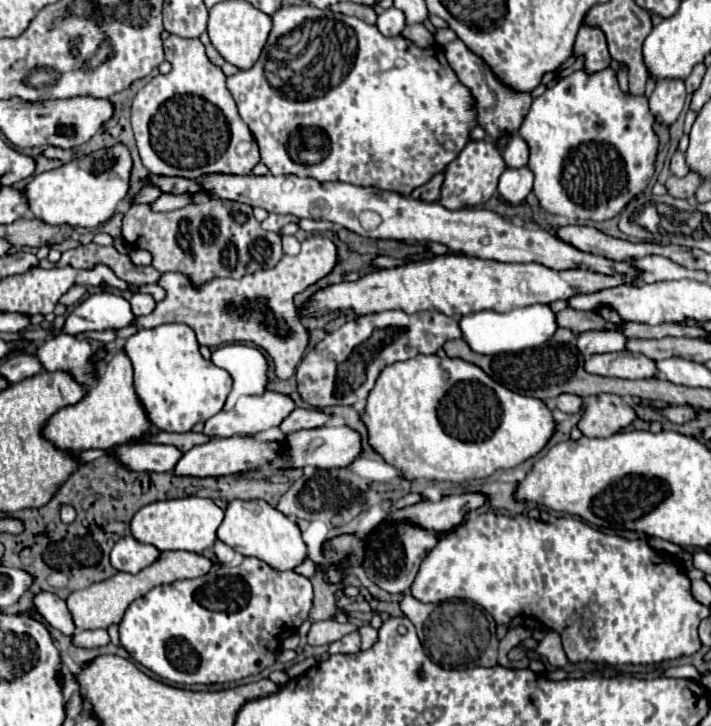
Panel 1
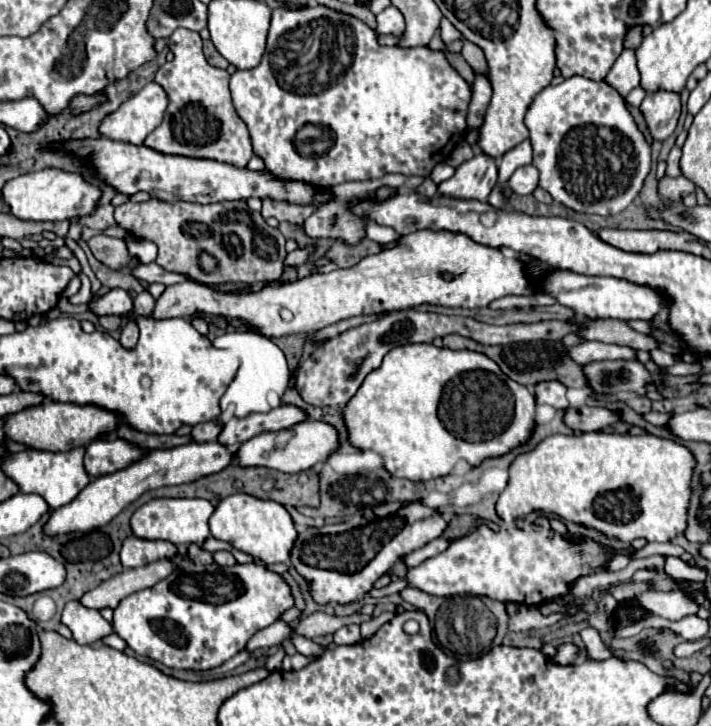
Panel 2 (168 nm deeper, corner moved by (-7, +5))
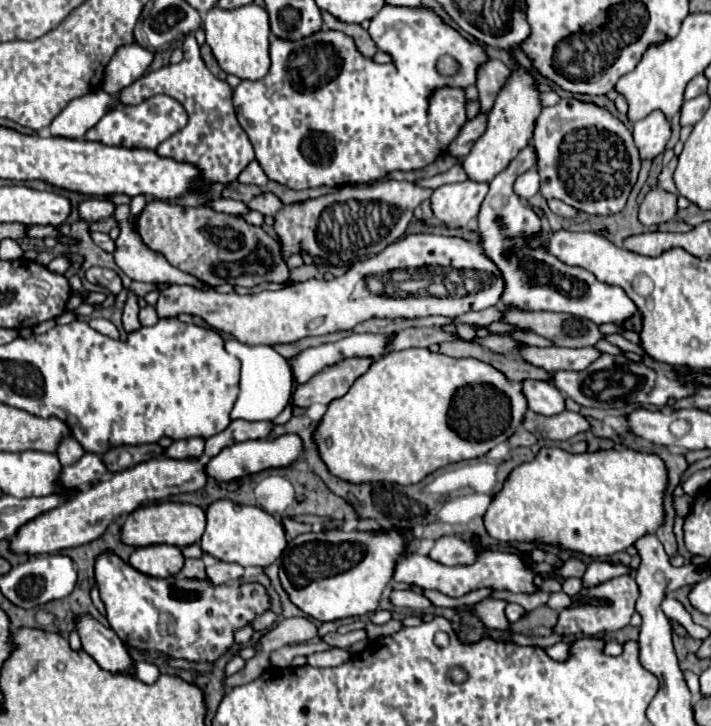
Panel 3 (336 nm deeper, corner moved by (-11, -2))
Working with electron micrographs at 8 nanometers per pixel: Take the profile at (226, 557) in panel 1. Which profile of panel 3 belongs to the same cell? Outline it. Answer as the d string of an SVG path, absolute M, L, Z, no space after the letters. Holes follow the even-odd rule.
M205 558L205 572L207 572L207 580L215 586L227 584L227 582L235 582L243 576L243 568L239 564L227 564L227 562L219 562L213 558Z

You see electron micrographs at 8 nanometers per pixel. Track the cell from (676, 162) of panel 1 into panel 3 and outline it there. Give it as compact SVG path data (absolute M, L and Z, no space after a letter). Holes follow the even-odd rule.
M673 158L669 164L663 166L661 174L657 176L657 188L665 190L665 192L671 192L671 194L677 194L677 188L673 184L673 170L677 166L677 158Z

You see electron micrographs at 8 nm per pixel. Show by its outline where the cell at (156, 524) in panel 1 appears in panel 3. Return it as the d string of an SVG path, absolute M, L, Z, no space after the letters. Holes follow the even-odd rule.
M153 502L133 510L125 518L125 522L121 524L121 542L135 548L153 544L169 544L183 548L193 542L199 542L199 536L203 536L203 528L205 528L205 512L199 506L181 502Z

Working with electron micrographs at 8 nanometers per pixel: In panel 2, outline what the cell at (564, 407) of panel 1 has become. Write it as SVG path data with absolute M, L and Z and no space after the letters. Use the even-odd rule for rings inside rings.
M547 381L543 385L537 385L537 403L547 403L555 409L567 409L569 401L567 401L567 387L559 381Z

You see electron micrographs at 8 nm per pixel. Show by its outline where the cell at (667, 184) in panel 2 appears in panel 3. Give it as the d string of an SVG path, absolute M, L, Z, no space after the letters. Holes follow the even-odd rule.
M659 188L647 192L639 206L639 222L645 226L651 226L651 224L663 224L673 220L677 212L675 200L677 200L675 194L663 192Z

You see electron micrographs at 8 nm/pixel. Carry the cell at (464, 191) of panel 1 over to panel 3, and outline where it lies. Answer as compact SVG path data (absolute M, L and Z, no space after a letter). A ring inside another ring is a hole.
M465 180L459 184L445 184L433 190L431 210L435 218L447 228L463 228L479 214L479 204L487 194L489 184Z

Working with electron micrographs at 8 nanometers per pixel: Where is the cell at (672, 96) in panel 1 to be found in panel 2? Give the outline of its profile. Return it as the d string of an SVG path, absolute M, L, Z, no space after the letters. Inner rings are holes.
M655 91L647 93L639 107L647 119L649 131L655 139L667 139L679 121L681 115L681 97L673 91Z

